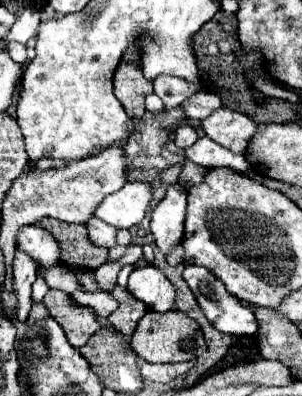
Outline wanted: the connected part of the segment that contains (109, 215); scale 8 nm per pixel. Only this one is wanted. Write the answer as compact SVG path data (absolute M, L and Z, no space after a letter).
M127 182L119 192L109 194L93 212L95 218L115 226L115 228L133 228L145 216L151 192L147 184Z

